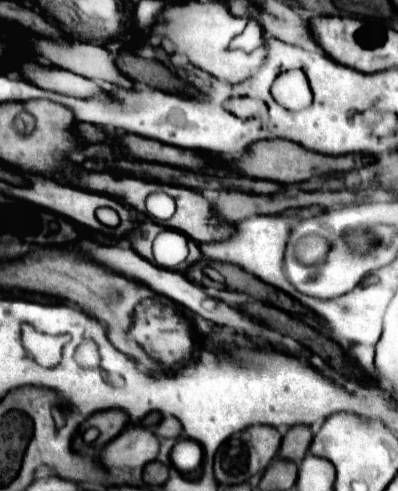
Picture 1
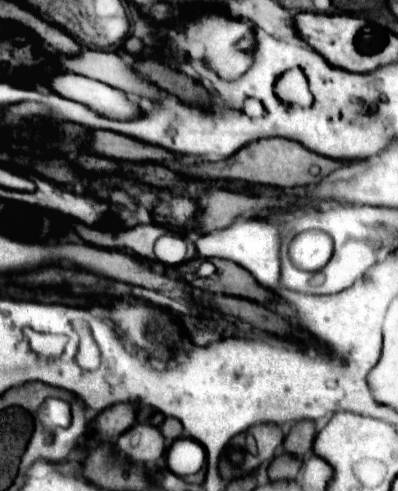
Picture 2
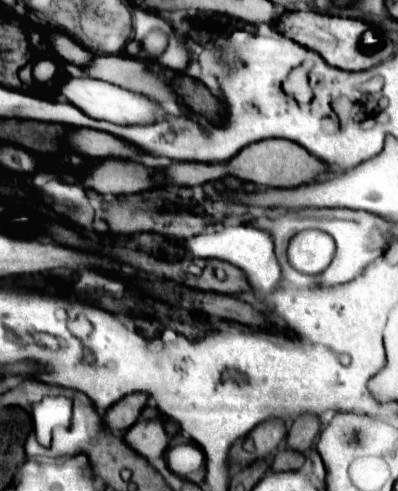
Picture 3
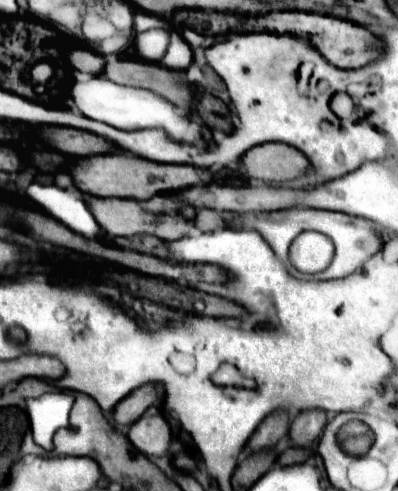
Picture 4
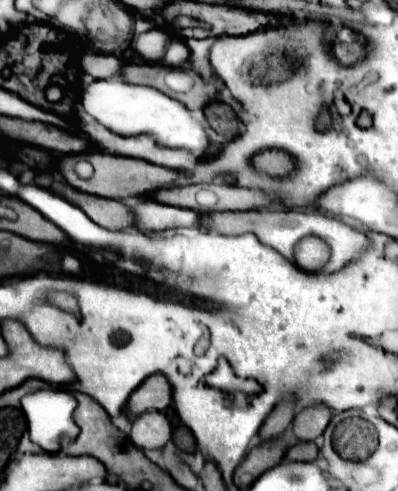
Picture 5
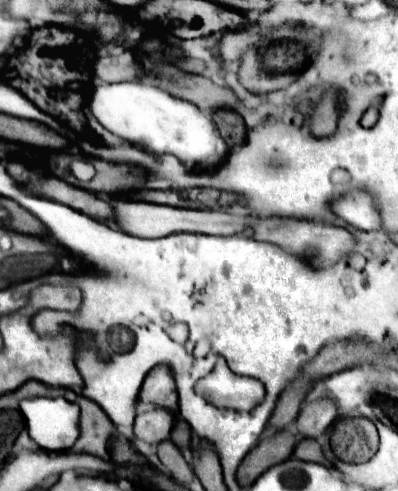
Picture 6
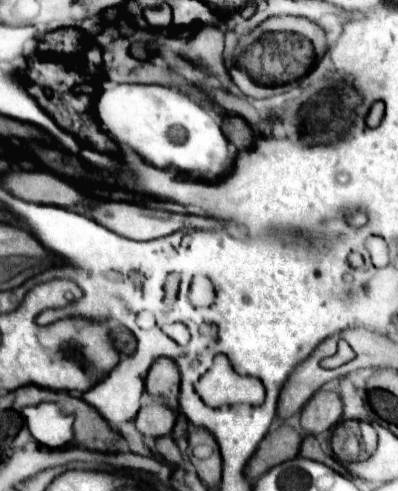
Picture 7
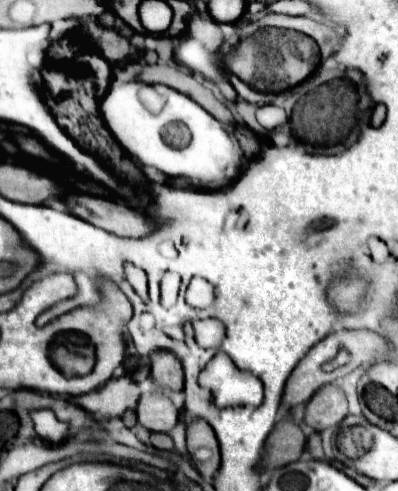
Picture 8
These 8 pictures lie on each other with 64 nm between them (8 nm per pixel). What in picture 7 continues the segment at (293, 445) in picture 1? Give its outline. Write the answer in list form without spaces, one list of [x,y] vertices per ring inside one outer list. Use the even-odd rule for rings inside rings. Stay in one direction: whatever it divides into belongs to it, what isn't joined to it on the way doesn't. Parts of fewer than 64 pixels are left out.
[[[322,390],[320,394],[314,394],[308,404],[302,408],[302,428],[310,434],[320,434],[330,428],[334,428],[344,414],[344,404],[338,392],[334,390]]]

